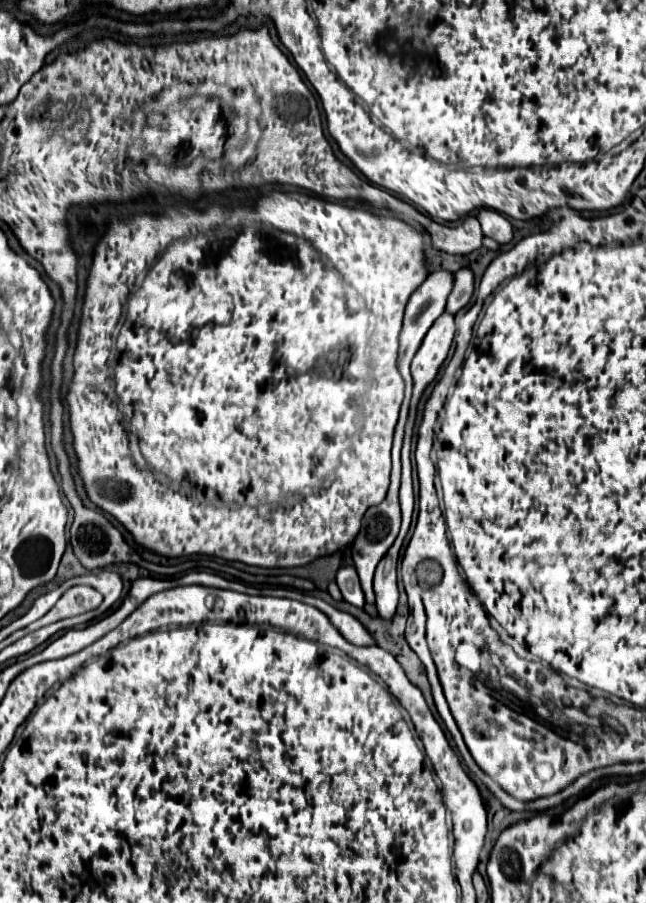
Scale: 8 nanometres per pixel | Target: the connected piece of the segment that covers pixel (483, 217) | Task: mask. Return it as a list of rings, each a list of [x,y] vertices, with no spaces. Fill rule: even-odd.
[[[481,209],[477,213],[477,221],[481,223],[481,229],[483,229],[483,235],[485,237],[491,237],[495,239],[497,243],[509,243],[511,237],[513,237],[513,227],[511,223],[499,215],[497,211],[491,211],[491,209]]]

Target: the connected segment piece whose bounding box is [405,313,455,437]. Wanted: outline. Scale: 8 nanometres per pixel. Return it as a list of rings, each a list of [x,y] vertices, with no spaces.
[[[443,313],[437,321],[435,327],[431,327],[431,331],[425,335],[419,351],[415,353],[413,361],[411,361],[411,375],[413,375],[413,395],[411,395],[411,407],[409,407],[409,419],[407,419],[407,429],[405,429],[405,437],[409,437],[413,423],[415,423],[415,413],[417,413],[417,405],[419,399],[425,391],[425,387],[435,379],[441,363],[445,361],[451,341],[455,335],[455,321],[453,315]]]

